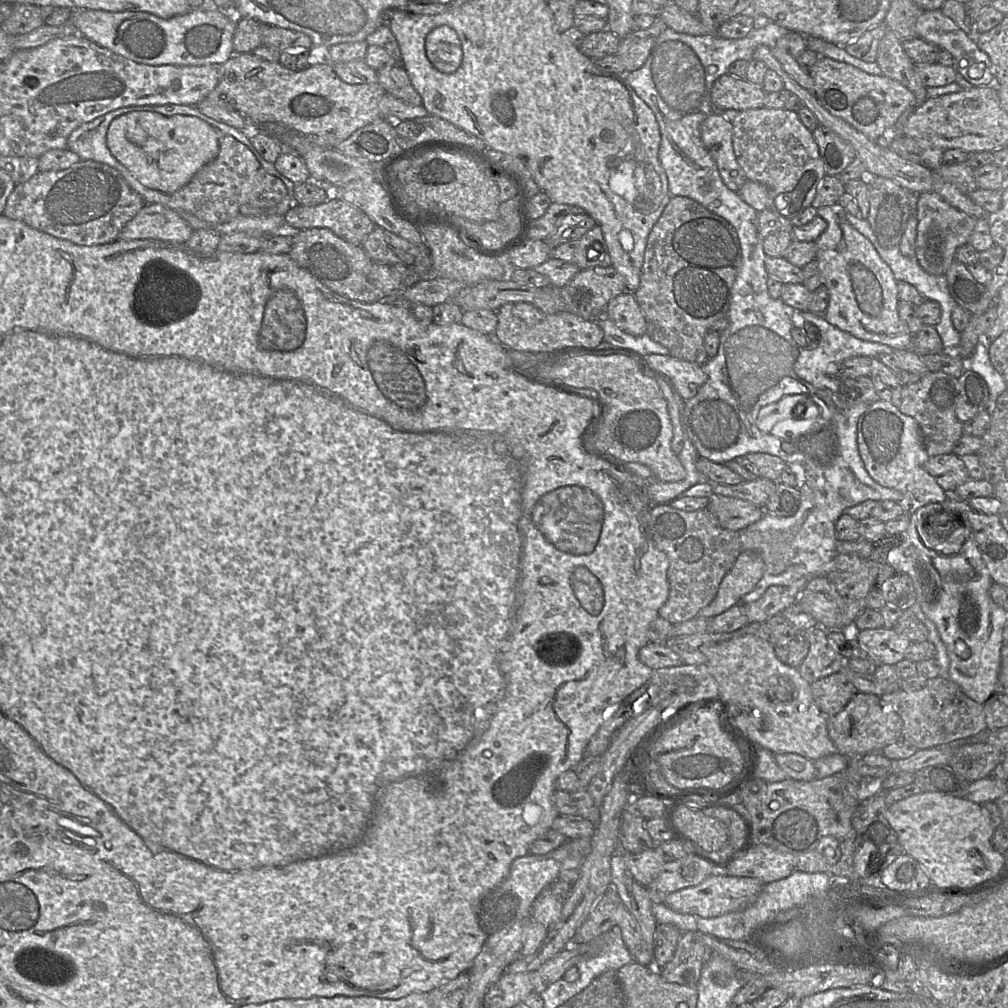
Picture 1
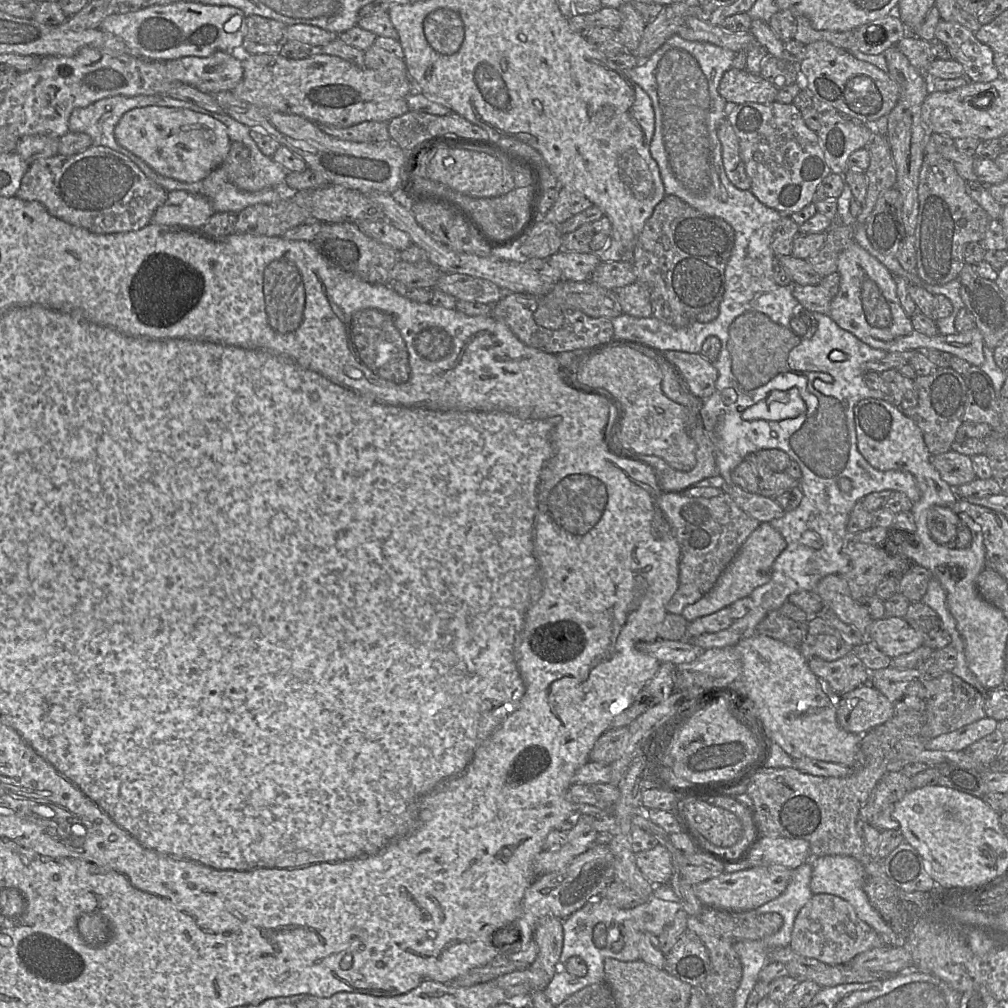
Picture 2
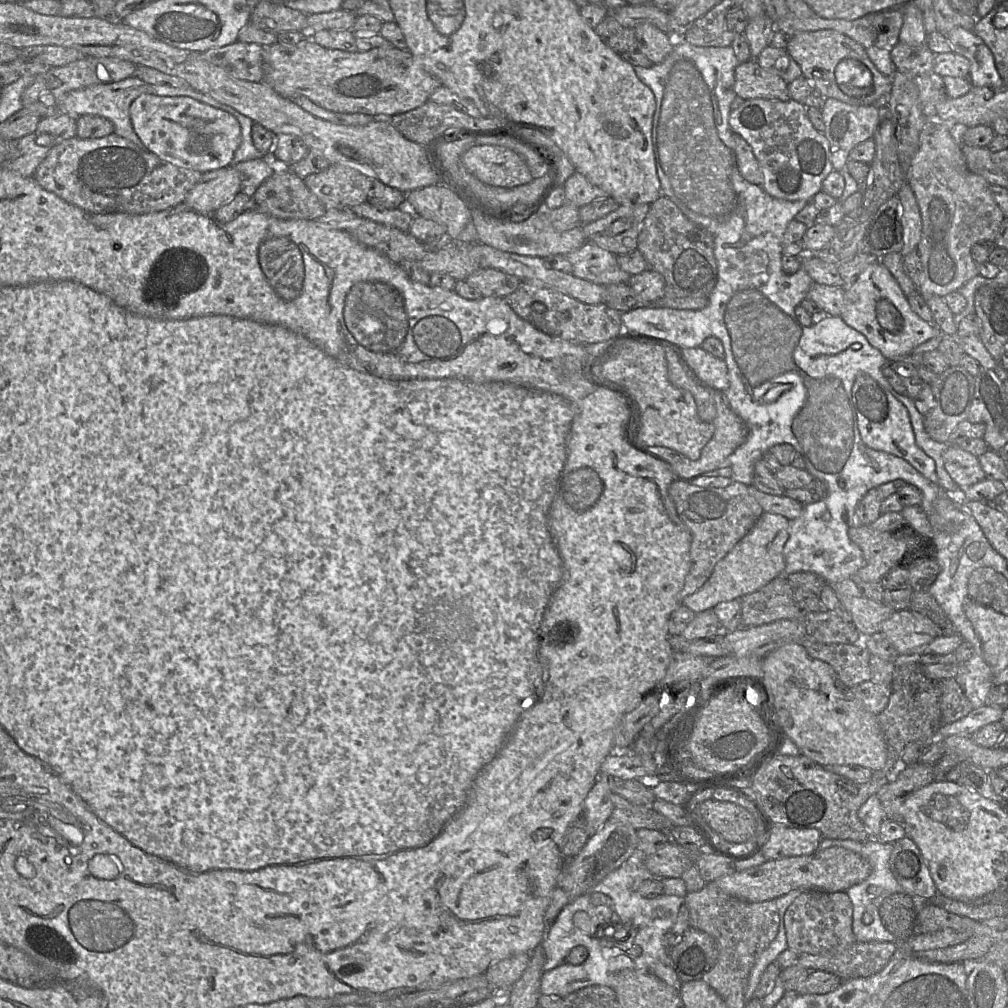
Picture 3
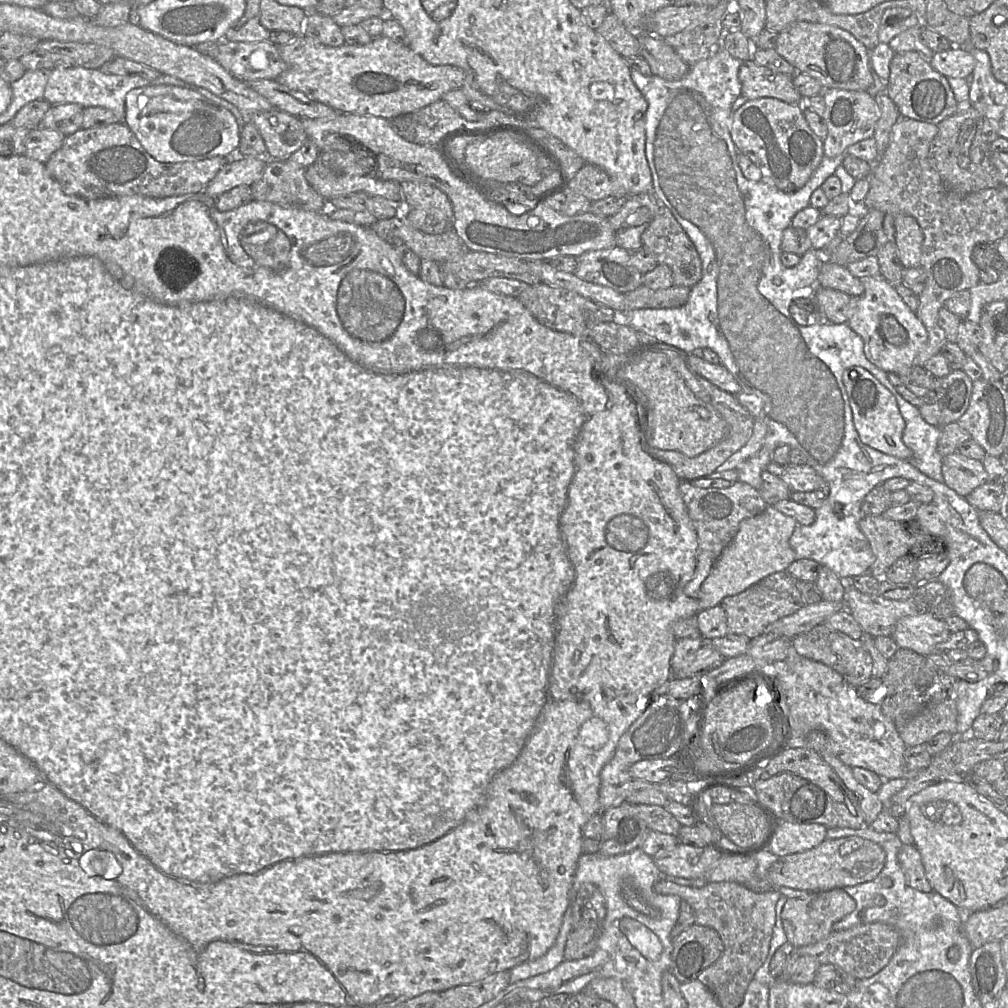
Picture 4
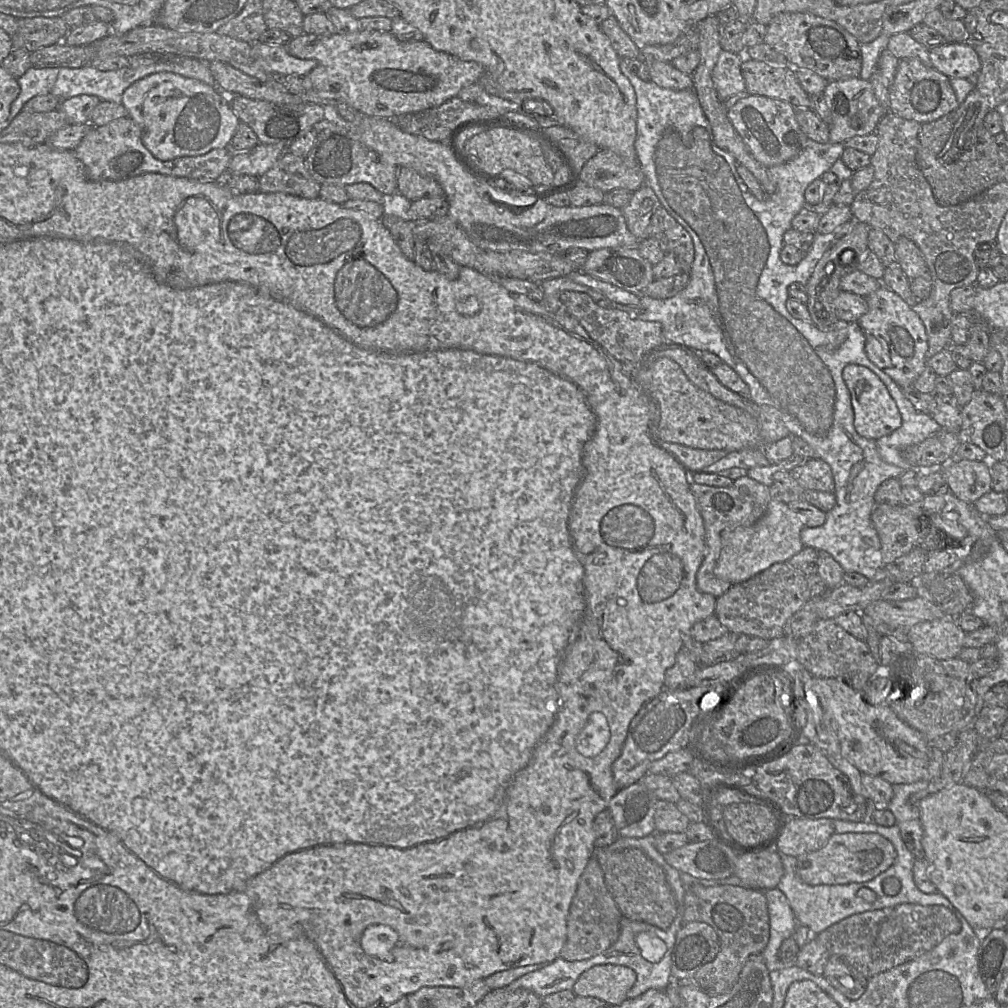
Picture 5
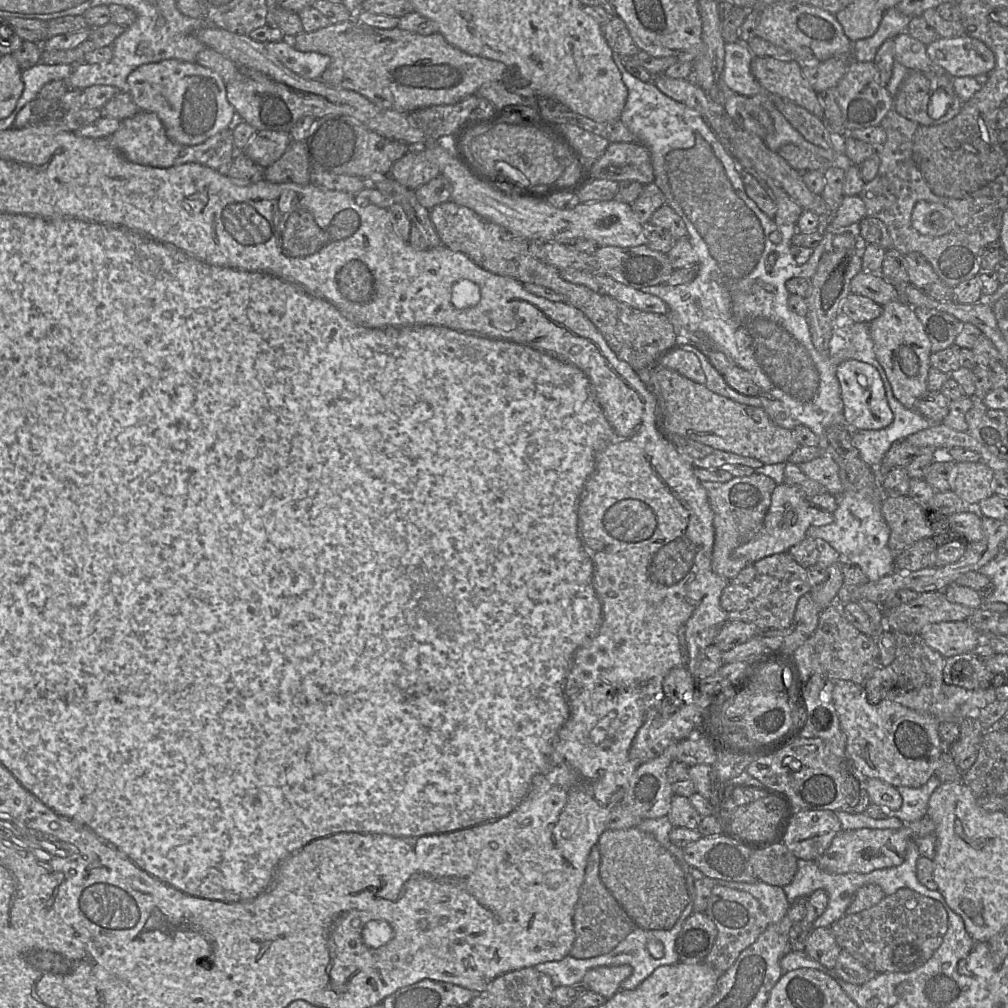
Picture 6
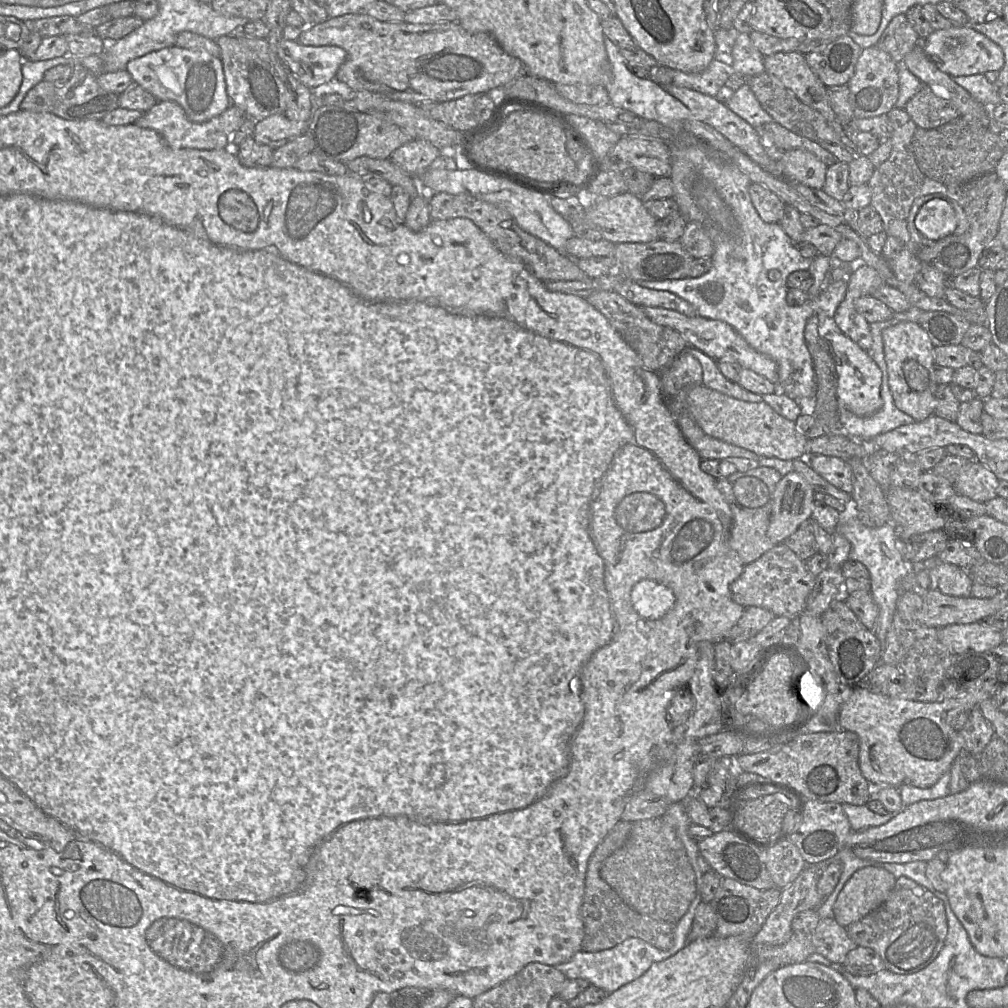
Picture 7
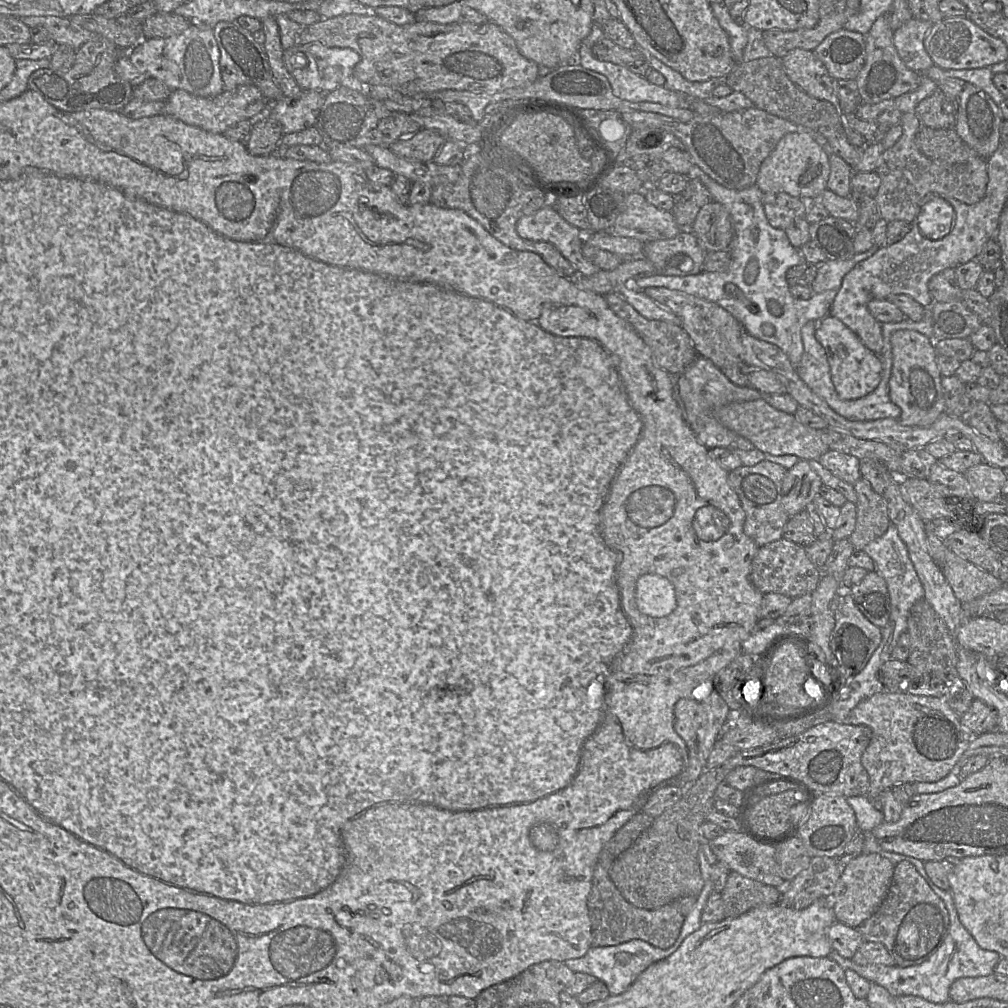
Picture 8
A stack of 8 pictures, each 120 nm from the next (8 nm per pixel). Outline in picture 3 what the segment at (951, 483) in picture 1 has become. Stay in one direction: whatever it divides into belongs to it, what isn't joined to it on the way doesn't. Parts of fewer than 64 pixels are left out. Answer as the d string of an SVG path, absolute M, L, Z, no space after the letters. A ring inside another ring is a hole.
M947 446L943 453L943 461L945 470L959 489L986 478L978 457L960 447Z

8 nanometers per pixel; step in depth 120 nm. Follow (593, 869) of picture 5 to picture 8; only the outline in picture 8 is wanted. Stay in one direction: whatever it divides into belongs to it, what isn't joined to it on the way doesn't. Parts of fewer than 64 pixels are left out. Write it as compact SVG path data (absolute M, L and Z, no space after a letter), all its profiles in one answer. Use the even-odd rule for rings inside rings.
M640 811L614 834L599 855L588 898L593 947L614 946L633 939L641 939L658 948L667 949L676 942L687 915L697 901L698 897L688 896L657 909L643 909L629 903L612 881L609 871L614 860L631 847L653 820L654 818Z

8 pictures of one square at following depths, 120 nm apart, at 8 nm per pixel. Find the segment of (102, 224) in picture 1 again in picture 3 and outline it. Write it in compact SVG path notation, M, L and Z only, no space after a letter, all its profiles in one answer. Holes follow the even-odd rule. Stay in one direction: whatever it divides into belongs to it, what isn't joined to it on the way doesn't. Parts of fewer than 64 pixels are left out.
M113 132L95 139L74 136L53 146L32 177L45 190L89 213L146 214L166 210L182 203L202 175L199 171L177 167L163 161L143 145L135 145Z

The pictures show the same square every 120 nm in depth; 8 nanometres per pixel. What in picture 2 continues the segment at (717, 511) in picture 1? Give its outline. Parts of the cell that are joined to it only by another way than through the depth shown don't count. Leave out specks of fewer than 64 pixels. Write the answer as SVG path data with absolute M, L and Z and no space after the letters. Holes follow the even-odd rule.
M736 485L725 487L723 493L730 495L743 511L759 522L770 522L786 513L775 501L774 497L751 493Z

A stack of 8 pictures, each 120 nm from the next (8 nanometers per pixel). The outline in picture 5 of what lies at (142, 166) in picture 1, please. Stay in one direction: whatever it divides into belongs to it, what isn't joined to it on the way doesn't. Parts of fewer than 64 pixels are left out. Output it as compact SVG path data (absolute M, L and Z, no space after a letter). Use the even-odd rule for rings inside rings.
M172 72L146 76L123 93L127 116L143 130L145 147L159 160L200 156L217 148L227 148L241 123L229 97L217 87Z

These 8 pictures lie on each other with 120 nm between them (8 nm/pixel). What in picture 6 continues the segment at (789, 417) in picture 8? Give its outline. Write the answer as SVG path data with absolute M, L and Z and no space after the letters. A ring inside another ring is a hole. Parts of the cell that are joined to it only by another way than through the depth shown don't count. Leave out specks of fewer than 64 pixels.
M655 365L653 387L658 400L658 418L664 418L664 432L674 433L708 445L715 450L752 457L763 464L786 463L799 447L792 431L773 423L760 407L737 403L710 391L675 370Z

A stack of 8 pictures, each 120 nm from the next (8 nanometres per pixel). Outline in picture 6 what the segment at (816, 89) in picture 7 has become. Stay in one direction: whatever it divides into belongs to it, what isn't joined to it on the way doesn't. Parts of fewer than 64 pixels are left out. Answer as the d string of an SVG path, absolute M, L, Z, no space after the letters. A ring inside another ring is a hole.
M754 57L750 69L764 91L787 98L823 120L818 93L803 76L801 64L797 60Z

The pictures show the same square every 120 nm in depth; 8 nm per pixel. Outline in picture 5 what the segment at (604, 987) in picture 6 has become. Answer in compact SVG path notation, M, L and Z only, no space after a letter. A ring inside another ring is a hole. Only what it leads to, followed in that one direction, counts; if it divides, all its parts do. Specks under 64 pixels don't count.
M596 965L582 973L573 987L576 996L596 997L608 1005L620 1005L637 979L636 972L626 966Z

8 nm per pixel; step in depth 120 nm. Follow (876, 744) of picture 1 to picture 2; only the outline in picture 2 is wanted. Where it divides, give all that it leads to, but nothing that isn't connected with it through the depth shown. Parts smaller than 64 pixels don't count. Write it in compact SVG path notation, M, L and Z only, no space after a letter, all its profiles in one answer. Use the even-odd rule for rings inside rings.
M865 684L836 700L836 718L847 732L862 735L883 724L895 713L895 705L871 684Z

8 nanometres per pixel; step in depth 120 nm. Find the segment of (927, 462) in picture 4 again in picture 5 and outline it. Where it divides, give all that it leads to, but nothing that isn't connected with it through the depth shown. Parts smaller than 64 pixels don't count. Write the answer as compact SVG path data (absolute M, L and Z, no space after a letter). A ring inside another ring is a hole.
M877 368L875 371L894 399L902 418L898 429L876 440L878 452L885 462L904 470L910 469L912 466L903 458L902 451L909 446L923 442L939 431L941 426L931 415L917 411L904 396L901 387L891 377Z

